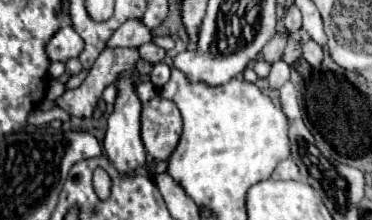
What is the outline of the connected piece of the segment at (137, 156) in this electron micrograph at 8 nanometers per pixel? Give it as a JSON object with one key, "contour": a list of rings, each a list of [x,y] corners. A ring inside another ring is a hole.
{"contour":[[[126,75],[118,77],[118,97],[116,97],[116,105],[114,105],[114,113],[108,117],[108,129],[106,129],[104,137],[104,152],[108,161],[114,165],[114,169],[120,175],[132,173],[136,171],[140,165],[144,165],[146,161],[146,151],[140,139],[140,101],[136,97],[136,89],[132,85],[132,81]]]}

